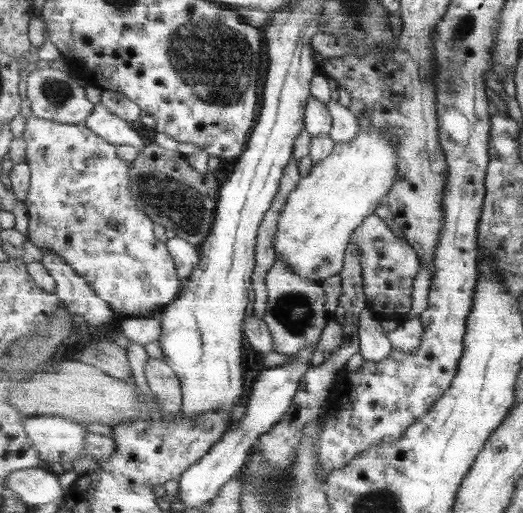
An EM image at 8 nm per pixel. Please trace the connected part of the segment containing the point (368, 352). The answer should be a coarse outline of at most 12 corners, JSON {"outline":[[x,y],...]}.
{"outline":[[369,307],[360,316],[360,354],[383,360],[394,351]]}

